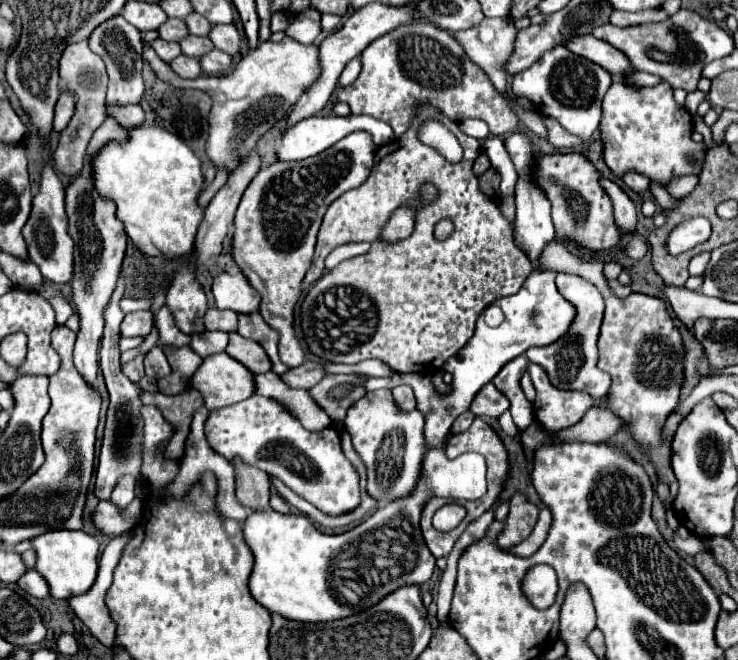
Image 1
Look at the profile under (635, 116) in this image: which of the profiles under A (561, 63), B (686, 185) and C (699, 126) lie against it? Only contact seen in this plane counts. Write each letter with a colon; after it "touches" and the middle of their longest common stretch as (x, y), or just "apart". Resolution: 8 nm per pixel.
A: touches (601, 104)
B: touches (680, 175)
C: touches (692, 123)

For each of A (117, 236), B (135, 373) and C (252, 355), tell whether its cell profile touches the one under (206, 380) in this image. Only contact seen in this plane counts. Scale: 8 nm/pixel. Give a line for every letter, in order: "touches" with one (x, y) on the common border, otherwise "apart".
A: apart
B: apart
C: touches (240, 363)

